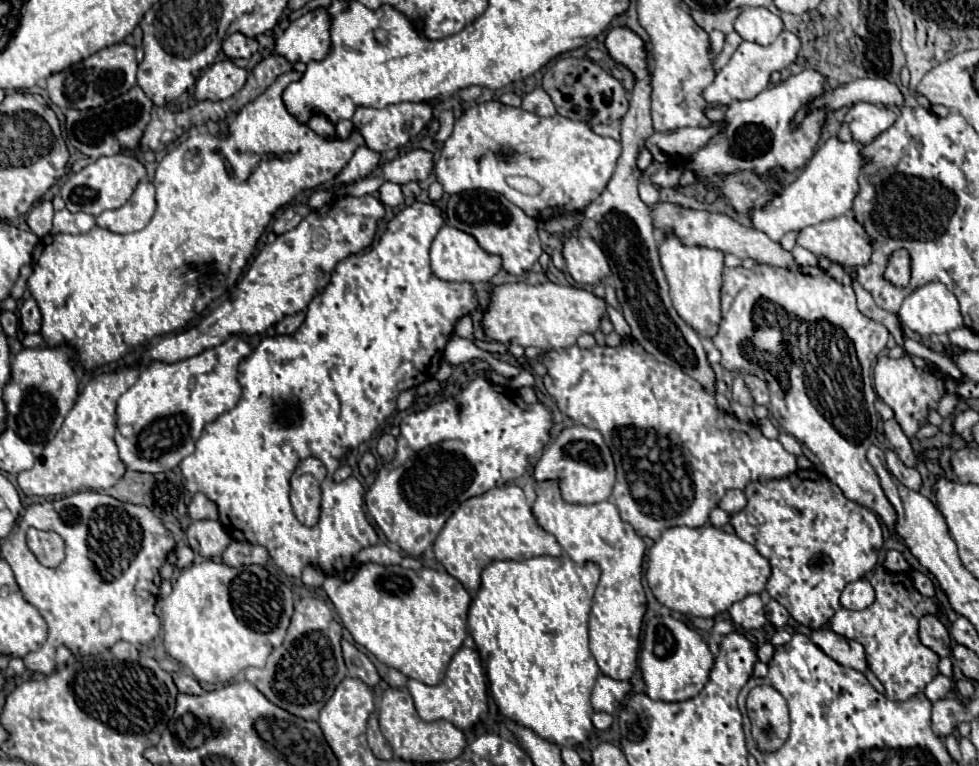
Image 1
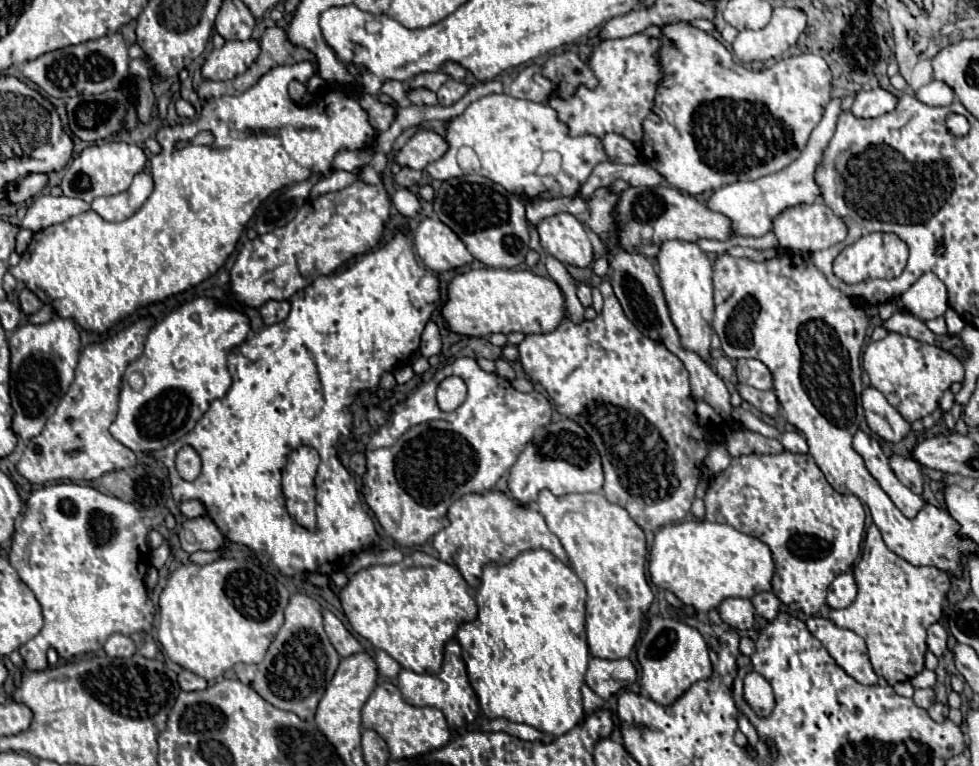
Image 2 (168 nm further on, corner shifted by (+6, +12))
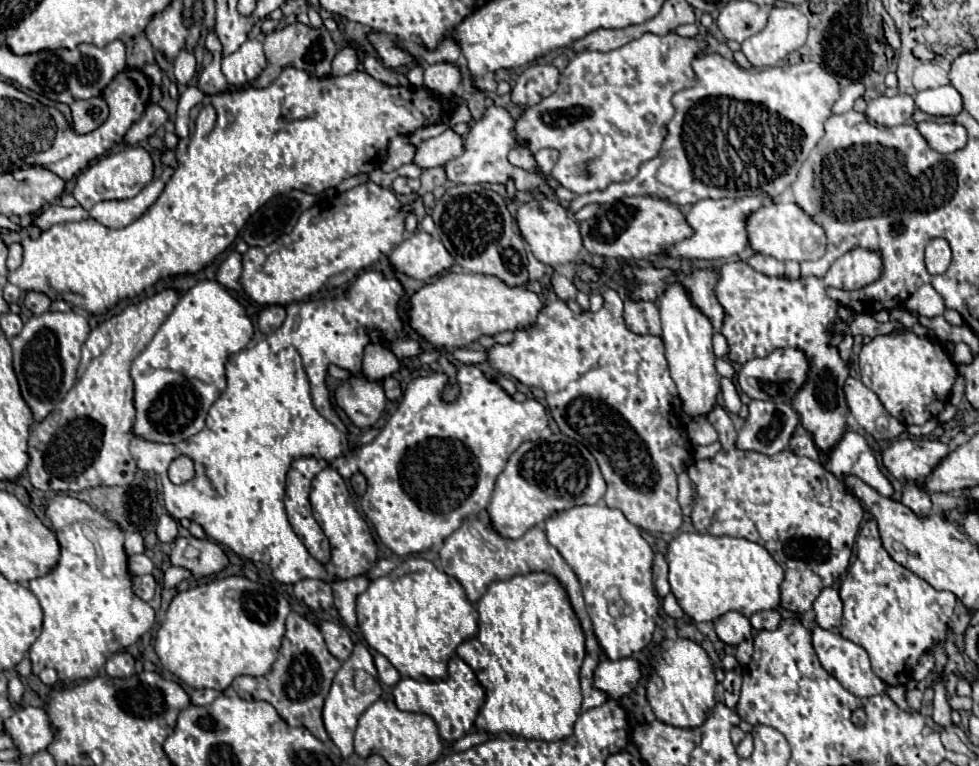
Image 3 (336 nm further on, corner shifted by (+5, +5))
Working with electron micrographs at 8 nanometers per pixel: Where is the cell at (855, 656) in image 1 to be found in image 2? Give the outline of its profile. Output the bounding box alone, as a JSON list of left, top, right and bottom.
[807,615,877,684]

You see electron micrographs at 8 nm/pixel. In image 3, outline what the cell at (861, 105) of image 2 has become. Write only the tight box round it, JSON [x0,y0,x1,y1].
[866,93,914,127]

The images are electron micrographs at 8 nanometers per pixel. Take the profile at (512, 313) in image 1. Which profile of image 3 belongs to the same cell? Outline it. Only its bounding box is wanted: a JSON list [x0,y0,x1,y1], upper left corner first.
[408,273,542,347]

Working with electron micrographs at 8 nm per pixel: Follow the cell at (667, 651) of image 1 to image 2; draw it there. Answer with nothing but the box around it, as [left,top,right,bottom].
[637,616,713,706]

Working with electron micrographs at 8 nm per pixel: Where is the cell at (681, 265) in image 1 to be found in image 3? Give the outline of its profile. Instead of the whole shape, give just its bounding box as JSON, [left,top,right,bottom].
[658,283,720,419]

